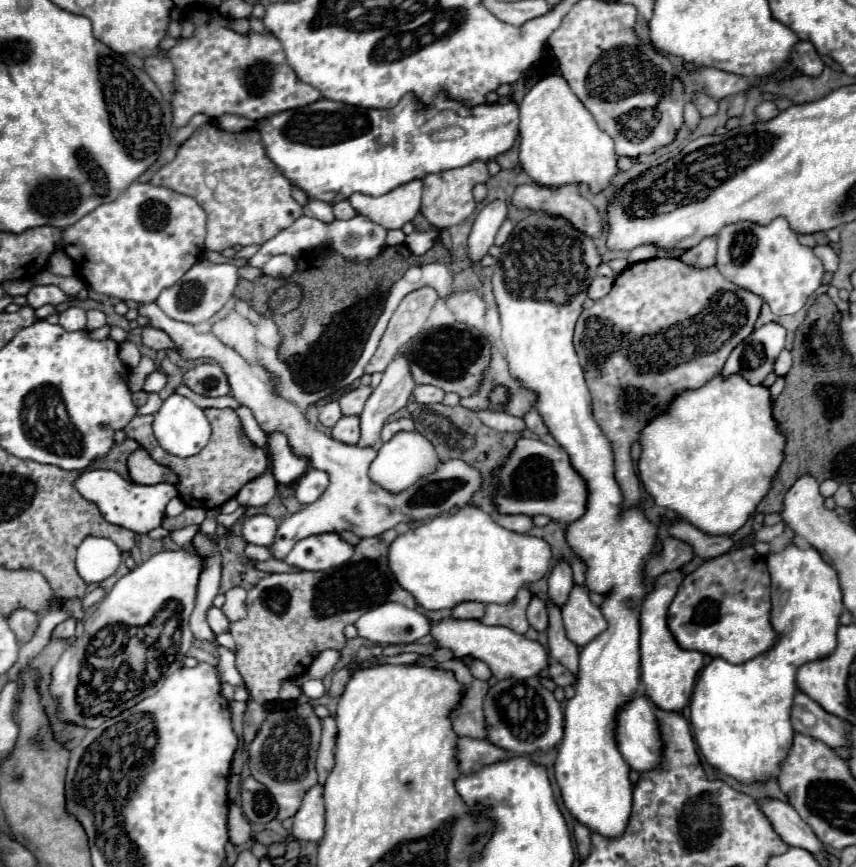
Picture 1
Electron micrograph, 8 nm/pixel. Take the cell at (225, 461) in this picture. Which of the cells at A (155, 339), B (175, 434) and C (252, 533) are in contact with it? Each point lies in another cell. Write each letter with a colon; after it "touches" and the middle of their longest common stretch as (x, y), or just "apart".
A: apart
B: touches (178, 455)
C: apart

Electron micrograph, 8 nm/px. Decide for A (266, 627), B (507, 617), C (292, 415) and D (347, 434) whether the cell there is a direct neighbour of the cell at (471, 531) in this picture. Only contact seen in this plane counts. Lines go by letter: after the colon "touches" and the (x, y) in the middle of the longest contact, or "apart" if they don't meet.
A: touches (393, 572)
B: touches (508, 601)
C: touches (437, 515)
D: apart

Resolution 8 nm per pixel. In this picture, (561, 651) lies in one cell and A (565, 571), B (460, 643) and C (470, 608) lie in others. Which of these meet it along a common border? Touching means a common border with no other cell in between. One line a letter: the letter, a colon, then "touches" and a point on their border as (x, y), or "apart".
A: touches (554, 604)
B: touches (548, 653)
C: apart

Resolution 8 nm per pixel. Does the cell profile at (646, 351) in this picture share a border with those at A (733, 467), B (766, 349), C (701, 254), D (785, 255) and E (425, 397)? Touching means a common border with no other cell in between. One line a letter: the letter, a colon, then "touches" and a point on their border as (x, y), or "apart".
A: touches (673, 400)
B: touches (733, 349)
C: touches (693, 266)
D: touches (739, 285)
E: apart

